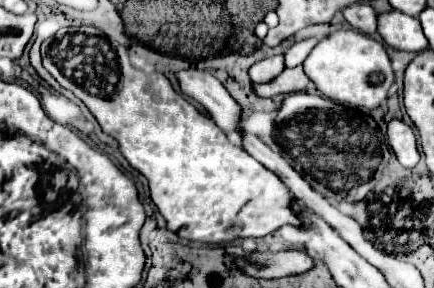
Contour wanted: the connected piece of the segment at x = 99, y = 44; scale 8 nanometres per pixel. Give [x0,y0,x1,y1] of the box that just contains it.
[41,26,303,244]

